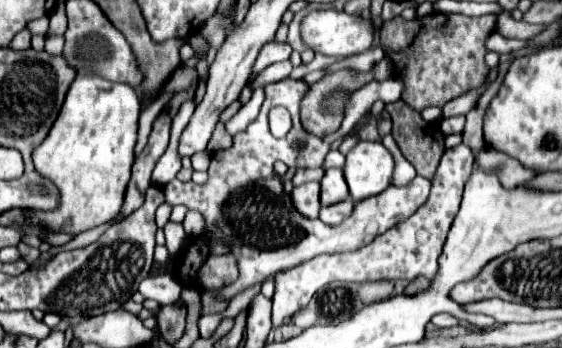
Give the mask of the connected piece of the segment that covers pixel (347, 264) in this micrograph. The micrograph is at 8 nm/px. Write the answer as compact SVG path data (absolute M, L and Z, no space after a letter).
M458 144L444 152L440 166L432 178L432 188L426 202L406 220L396 224L396 228L386 230L378 238L374 238L368 246L356 252L342 252L330 256L316 256L276 278L276 292L272 298L272 324L279 327L285 318L291 318L296 312L306 306L310 298L322 286L330 282L376 282L376 280L414 280L418 274L428 280L434 278L438 270L438 257L446 234L452 226L454 216L458 214L462 190L468 182L474 168L474 154L468 146Z

